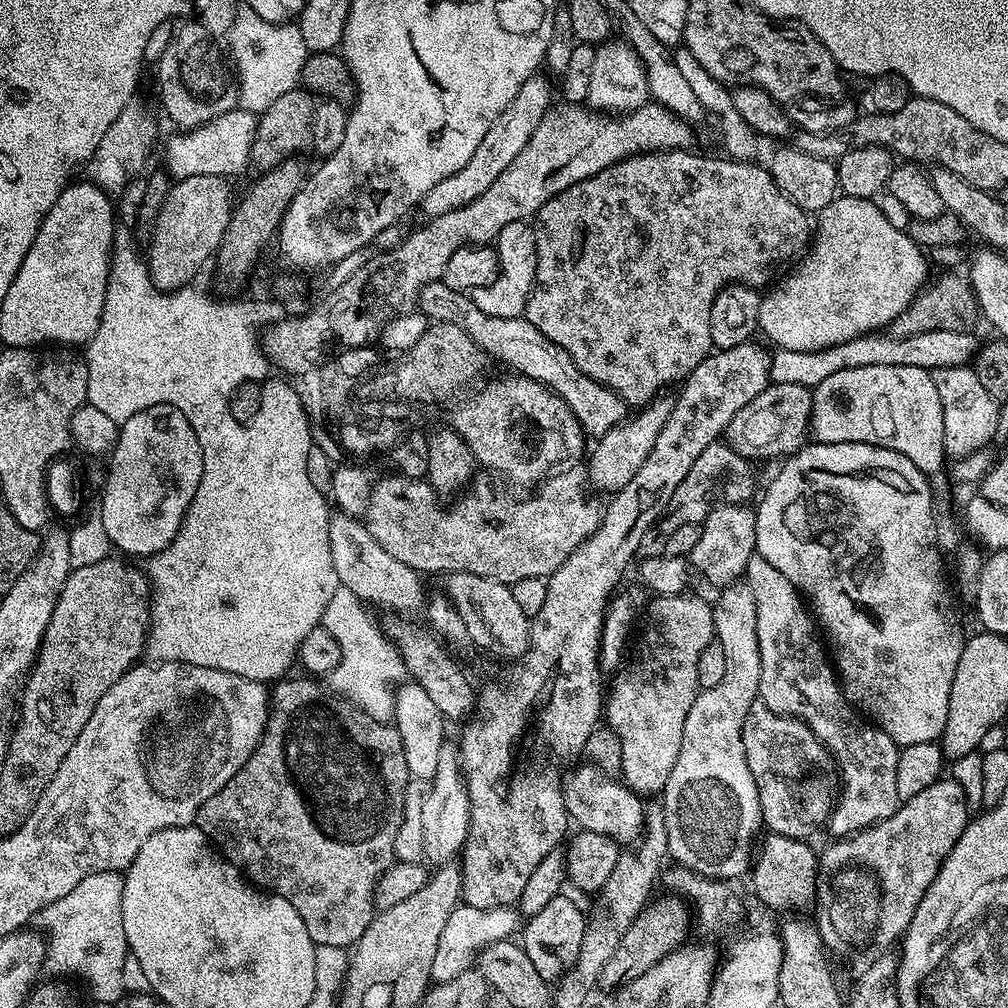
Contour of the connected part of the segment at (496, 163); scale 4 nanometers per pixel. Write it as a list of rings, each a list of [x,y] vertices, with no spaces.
[[[537,74],[522,82],[522,90],[518,90],[518,94],[514,94],[513,100],[510,101],[510,106],[506,106],[506,110],[502,110],[502,114],[494,118],[494,126],[486,130],[486,138],[478,142],[478,150],[474,150],[470,162],[466,162],[462,170],[450,174],[450,178],[442,178],[442,182],[435,184],[424,195],[422,209],[424,208],[425,217],[441,216],[450,210],[464,208],[474,198],[486,194],[498,174],[502,174],[502,170],[506,170],[506,166],[510,166],[510,162],[514,162],[514,158],[522,154],[522,146],[530,142],[530,134],[538,130],[538,122],[542,122],[542,118],[550,110],[548,102],[552,96],[552,88],[547,79],[549,80],[547,75]]]

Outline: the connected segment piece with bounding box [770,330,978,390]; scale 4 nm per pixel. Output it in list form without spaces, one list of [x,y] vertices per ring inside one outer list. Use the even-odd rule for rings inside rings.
[[[880,330],[865,332],[863,336],[850,338],[848,342],[818,348],[813,352],[776,348],[771,353],[771,383],[794,382],[794,386],[806,386],[810,390],[815,390],[823,380],[830,378],[830,374],[838,374],[838,370],[858,366],[918,366],[929,370],[946,366],[964,366],[978,351],[978,340],[972,337],[971,331],[926,330],[904,334],[904,337],[884,335],[888,334]]]

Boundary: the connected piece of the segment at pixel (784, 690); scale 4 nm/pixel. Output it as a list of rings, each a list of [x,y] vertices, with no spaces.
[[[754,554],[743,579],[750,590],[754,590],[754,606],[758,606],[758,654],[762,658],[758,699],[774,710],[774,714],[803,720],[834,757],[842,787],[828,817],[827,831],[832,831],[833,837],[843,838],[863,832],[880,820],[889,820],[902,803],[894,786],[900,748],[890,734],[871,723],[852,716],[836,716],[838,676],[830,663],[817,621],[790,578],[778,574],[766,558]]]

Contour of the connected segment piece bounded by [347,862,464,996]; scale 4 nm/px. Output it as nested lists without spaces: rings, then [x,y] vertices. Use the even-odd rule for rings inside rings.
[[[456,862],[441,864],[435,871],[429,875],[425,887],[418,890],[416,894],[412,894],[410,898],[406,898],[405,901],[398,902],[394,906],[377,911],[373,915],[370,926],[366,926],[362,938],[358,938],[358,942],[351,949],[348,957],[347,976],[350,978],[350,982],[354,982],[354,986],[356,986],[354,996],[358,996],[360,984],[366,984],[366,988],[368,988],[370,982],[382,982],[382,972],[386,972],[386,966],[404,966],[404,962],[420,962],[420,956],[434,956],[436,953],[438,938],[442,936],[446,922],[452,919],[453,910],[461,903],[460,891],[464,873],[461,865]]]

